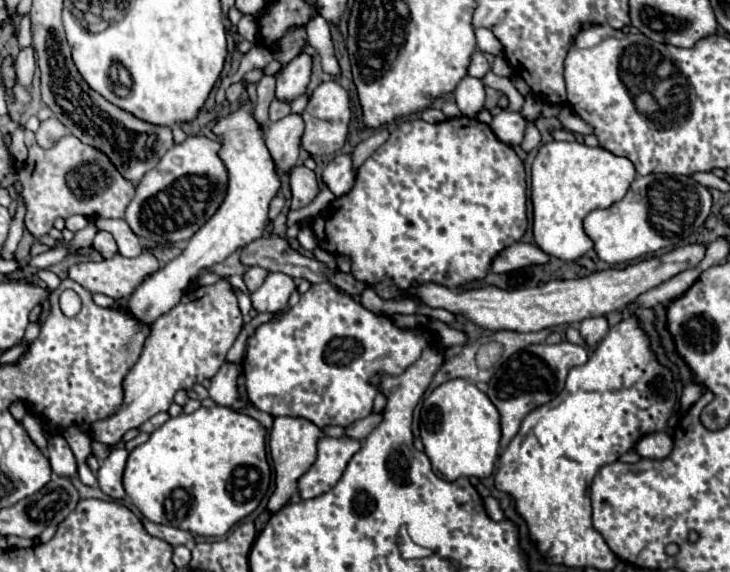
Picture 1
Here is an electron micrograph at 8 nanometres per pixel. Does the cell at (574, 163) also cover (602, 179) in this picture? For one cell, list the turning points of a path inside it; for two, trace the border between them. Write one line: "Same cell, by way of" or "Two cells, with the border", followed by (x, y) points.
Same cell, by way of (585, 175)

